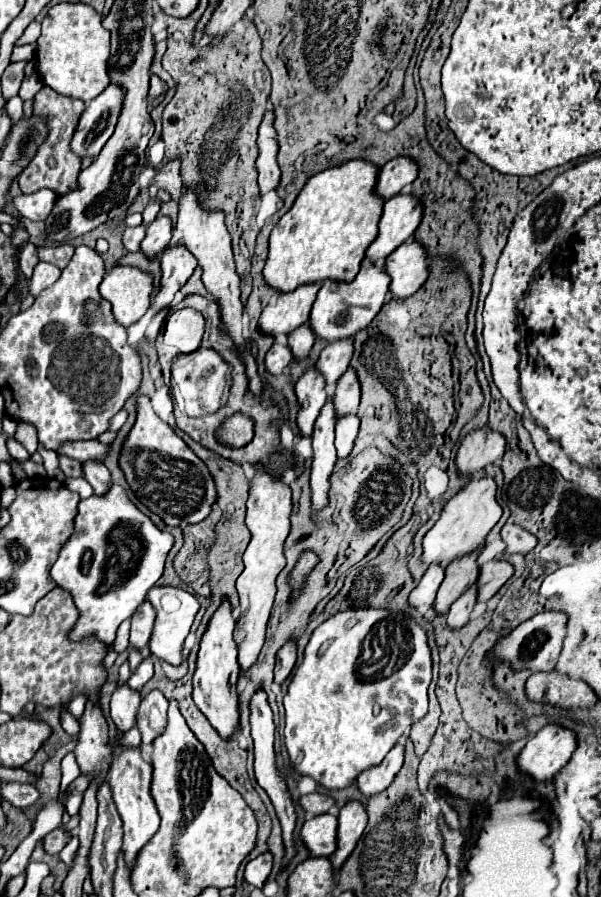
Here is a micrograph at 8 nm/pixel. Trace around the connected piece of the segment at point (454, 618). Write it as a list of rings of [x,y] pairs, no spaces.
[[[471,586],[459,600],[453,602],[453,606],[447,612],[447,626],[451,626],[451,630],[459,630],[459,626],[465,626],[469,622],[469,612],[473,610],[477,600],[477,590],[475,586]]]

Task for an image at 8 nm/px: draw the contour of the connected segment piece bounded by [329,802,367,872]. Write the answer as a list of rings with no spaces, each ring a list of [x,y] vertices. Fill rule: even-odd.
[[[349,802],[339,810],[339,826],[337,826],[337,850],[329,856],[333,864],[333,872],[339,872],[345,864],[347,856],[355,850],[365,826],[367,826],[367,812],[365,806],[359,802]]]

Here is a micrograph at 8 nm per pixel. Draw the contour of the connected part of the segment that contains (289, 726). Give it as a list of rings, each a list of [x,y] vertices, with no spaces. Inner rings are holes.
[[[347,610],[347,612],[339,612],[335,616],[331,616],[329,620],[325,620],[321,626],[315,628],[307,648],[305,648],[305,658],[303,664],[295,670],[291,684],[289,684],[289,692],[283,698],[283,706],[285,706],[285,748],[291,760],[291,766],[295,768],[297,774],[301,776],[311,776],[317,784],[321,784],[325,790],[343,790],[347,786],[351,786],[351,782],[355,782],[355,778],[363,772],[369,770],[371,766],[377,766],[379,762],[383,762],[385,754],[397,744],[399,736],[411,728],[415,722],[419,722],[425,714],[427,714],[427,688],[431,682],[431,652],[427,646],[427,634],[421,626],[417,626],[407,614],[401,612],[389,612],[389,610]]]

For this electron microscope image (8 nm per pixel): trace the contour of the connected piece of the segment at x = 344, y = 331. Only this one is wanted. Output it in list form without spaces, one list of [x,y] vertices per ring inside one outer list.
[[[377,266],[361,268],[355,280],[347,284],[327,280],[321,284],[321,290],[317,292],[317,300],[309,316],[309,328],[317,338],[323,338],[325,342],[337,342],[339,338],[353,338],[357,332],[367,328],[371,320],[377,316],[377,312],[385,302],[387,292],[389,292],[389,276],[385,274],[383,268]]]

